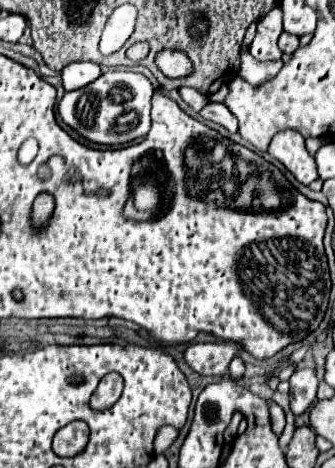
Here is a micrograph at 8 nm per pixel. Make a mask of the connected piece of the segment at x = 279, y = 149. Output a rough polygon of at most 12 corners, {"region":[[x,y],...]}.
{"region":[[275,134],[269,154],[305,186],[319,178],[303,136]]}

